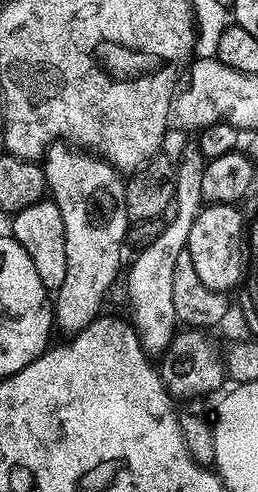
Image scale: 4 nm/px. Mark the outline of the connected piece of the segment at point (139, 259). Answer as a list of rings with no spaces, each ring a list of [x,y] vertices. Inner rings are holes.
[[[188,137],[181,151],[176,170],[176,193],[172,220],[152,239],[149,247],[144,247],[136,255],[132,268],[128,271],[128,295],[132,298],[131,322],[140,336],[140,344],[149,356],[159,356],[170,345],[178,320],[174,313],[174,264],[178,253],[188,246],[190,225],[198,217],[200,208],[206,201],[202,197],[202,173],[205,172],[207,159],[201,151],[197,138]],[[192,138],[192,139],[190,139]],[[176,209],[176,212],[174,212]]]

